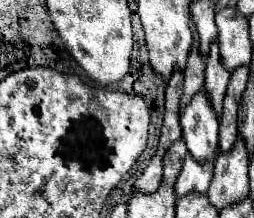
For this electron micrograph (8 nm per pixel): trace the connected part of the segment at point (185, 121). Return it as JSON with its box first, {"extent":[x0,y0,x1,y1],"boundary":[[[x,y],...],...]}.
{"extent":[180,91,218,163],"boundary":[[[200,91],[190,101],[190,105],[186,105],[180,117],[180,125],[188,153],[198,163],[214,161],[218,151],[218,119],[212,113],[208,99],[204,97],[204,91]]]}

